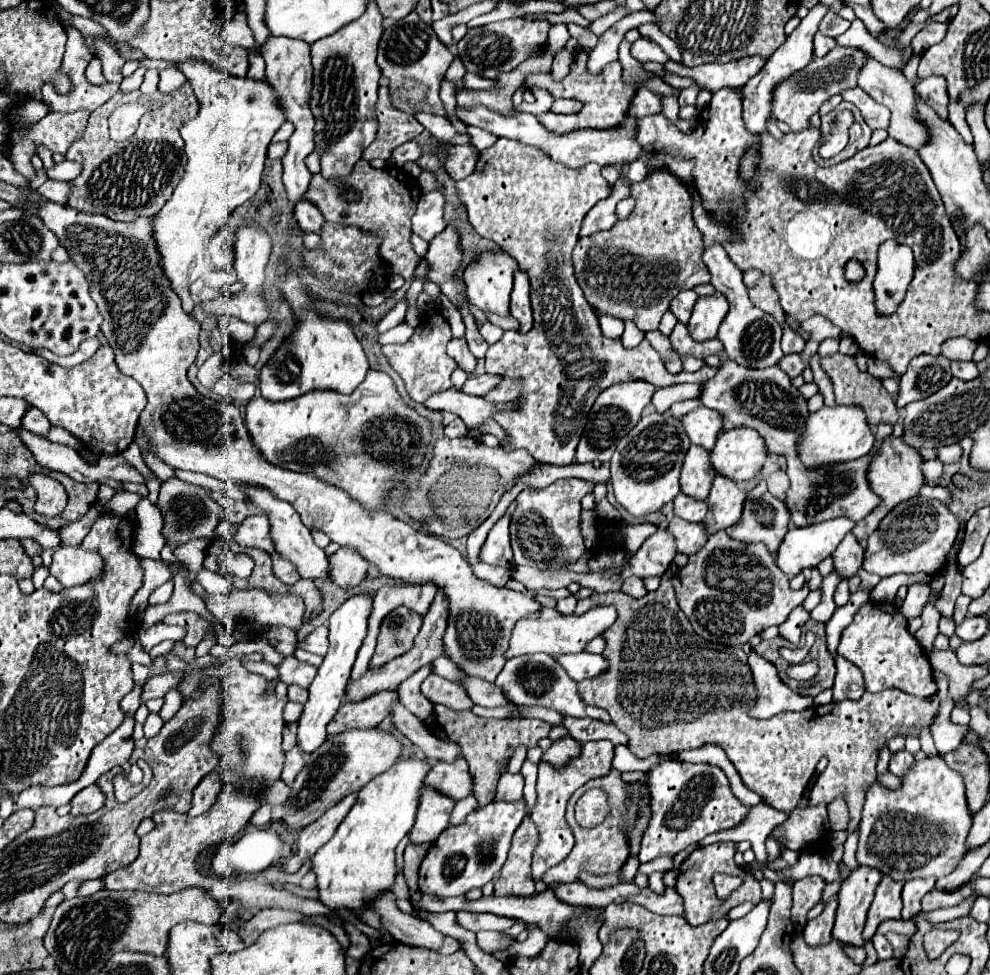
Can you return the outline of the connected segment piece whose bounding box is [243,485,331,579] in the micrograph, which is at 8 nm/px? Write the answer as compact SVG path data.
M243 485L243 489L247 491L251 503L255 503L257 507L261 507L263 511L269 513L271 537L273 537L273 543L275 543L275 549L279 551L279 555L283 555L285 559L295 563L297 571L303 579L329 579L329 571L331 571L329 559L327 559L325 551L313 543L311 531L301 523L301 517L295 513L295 509L289 503L275 499L267 489L253 487L253 485Z

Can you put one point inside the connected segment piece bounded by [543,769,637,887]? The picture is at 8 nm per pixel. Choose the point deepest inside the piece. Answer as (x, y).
(603, 850)

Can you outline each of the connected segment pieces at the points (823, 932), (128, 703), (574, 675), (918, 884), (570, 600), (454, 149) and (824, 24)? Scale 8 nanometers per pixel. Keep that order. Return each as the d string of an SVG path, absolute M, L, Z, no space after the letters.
M833 895L827 903L825 909L819 917L807 923L803 935L809 945L825 945L831 941L831 929L835 923L835 911L837 911L837 895Z
M134 684L134 687L130 694L126 695L120 703L120 707L124 714L134 716L136 710L141 705L140 695L142 692L142 686L140 684Z
M575 653L575 655L557 655L557 663L569 673L569 676L576 682L587 678L593 678L605 671L607 663L601 655L593 653Z
M911 879L903 885L903 919L913 919L921 911L921 899L935 887L935 879Z
M569 595L569 597L565 597L565 599L559 599L555 609L557 609L561 615L571 615L571 613L575 611L575 605L577 605L577 599L575 599L573 595Z
M449 145L445 147L445 151L447 151L447 157L445 157L443 169L447 171L449 177L453 177L453 181L467 177L473 171L475 161L479 157L479 151L471 145Z
M829 11L825 17L823 17L823 21L821 21L821 25L819 25L819 31L821 33L825 33L825 35L829 35L829 37L839 37L841 33L845 33L847 29L849 29L849 21L845 21L845 19L841 19L841 17L837 17L835 15L835 11Z

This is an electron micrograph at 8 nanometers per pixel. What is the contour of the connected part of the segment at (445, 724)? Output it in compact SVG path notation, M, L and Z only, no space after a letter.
M435 705L437 723L447 733L447 737L461 745L463 757L469 763L469 773L473 777L473 795L477 799L477 809L491 803L495 797L499 767L513 755L519 745L527 745L529 749L539 743L539 739L547 737L551 725L539 719L483 719L473 715L471 711L451 711L443 705Z

